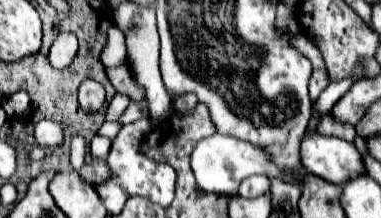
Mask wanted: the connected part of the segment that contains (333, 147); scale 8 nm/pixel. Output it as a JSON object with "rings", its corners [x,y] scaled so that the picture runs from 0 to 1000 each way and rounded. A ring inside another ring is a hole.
{"rings":[[[801,624],[790,651],[790,743],[816,798],[874,844],[906,844],[958,798],[958,752],[937,679],[874,624]]]}

